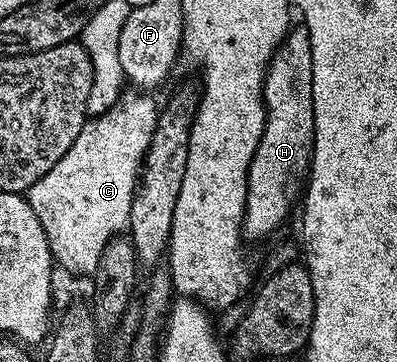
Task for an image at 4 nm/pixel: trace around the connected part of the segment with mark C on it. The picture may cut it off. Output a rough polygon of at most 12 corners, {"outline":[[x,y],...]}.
{"outline":[[126,91],[24,196],[89,278],[130,224],[159,106]]}

